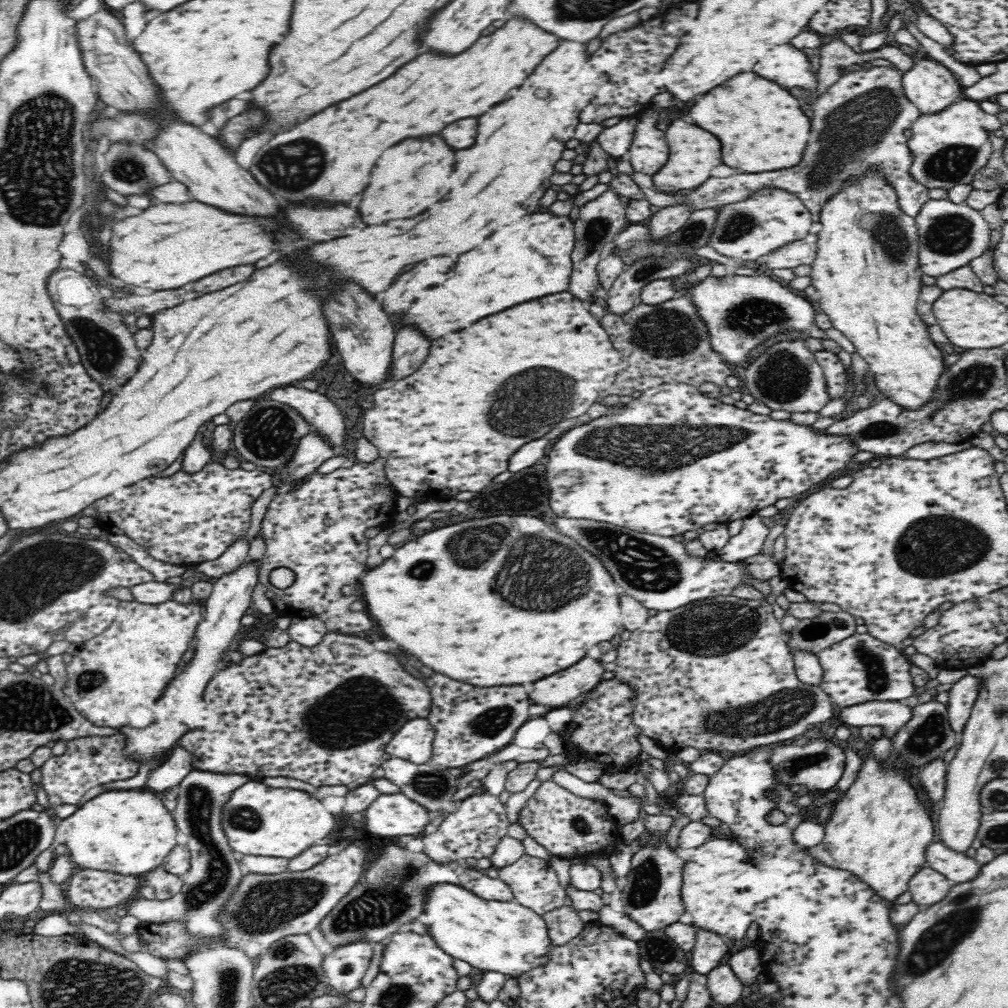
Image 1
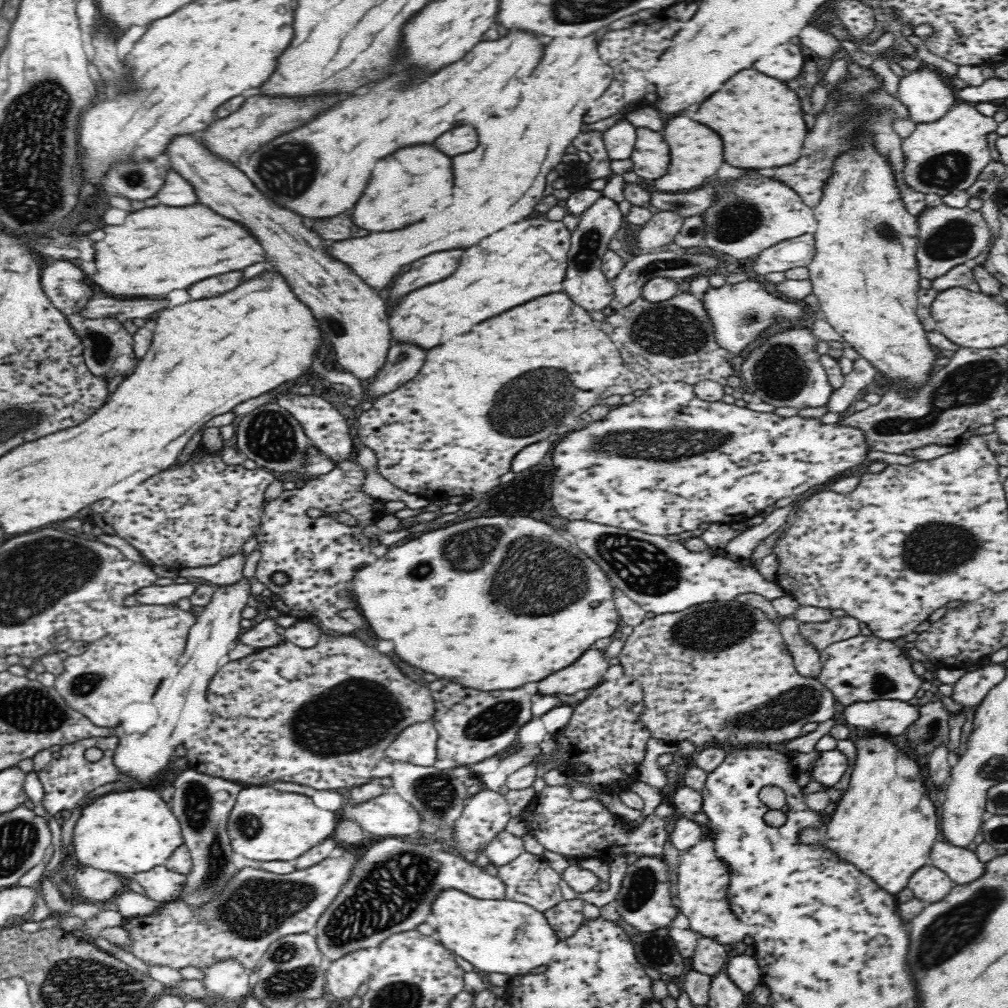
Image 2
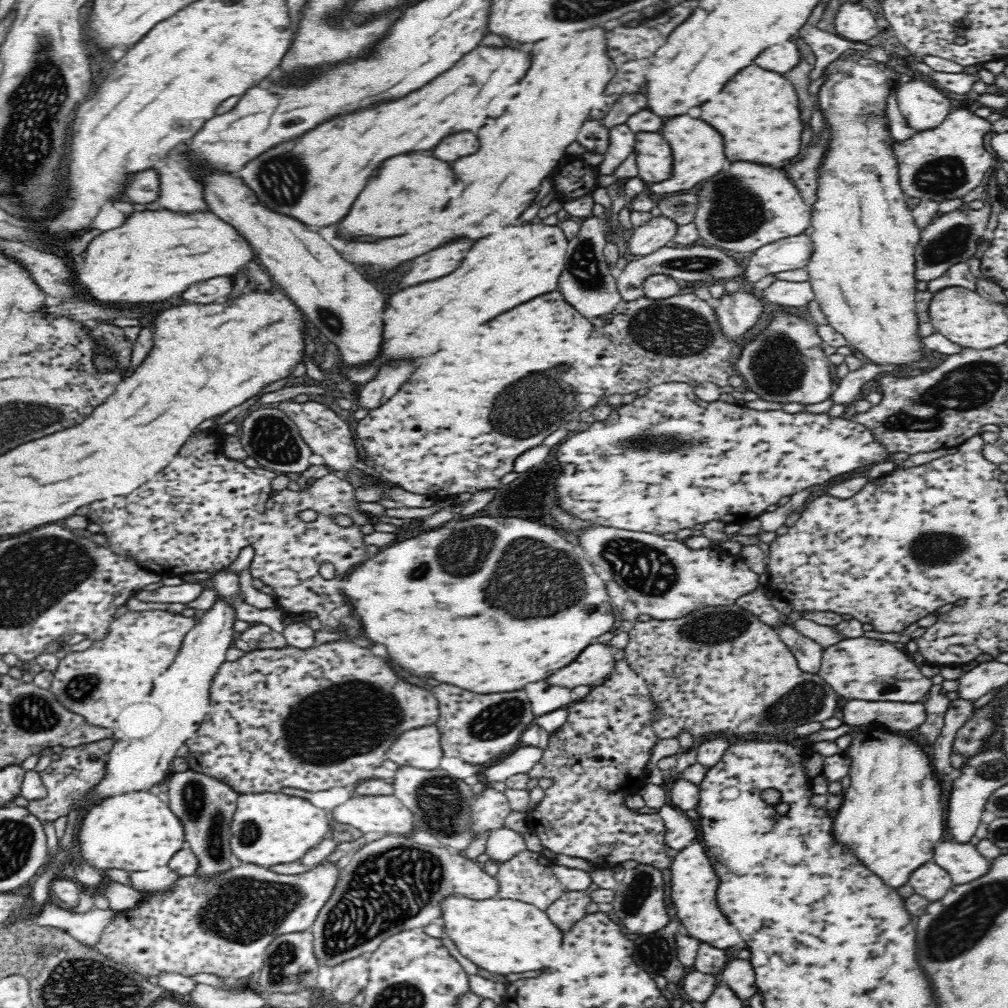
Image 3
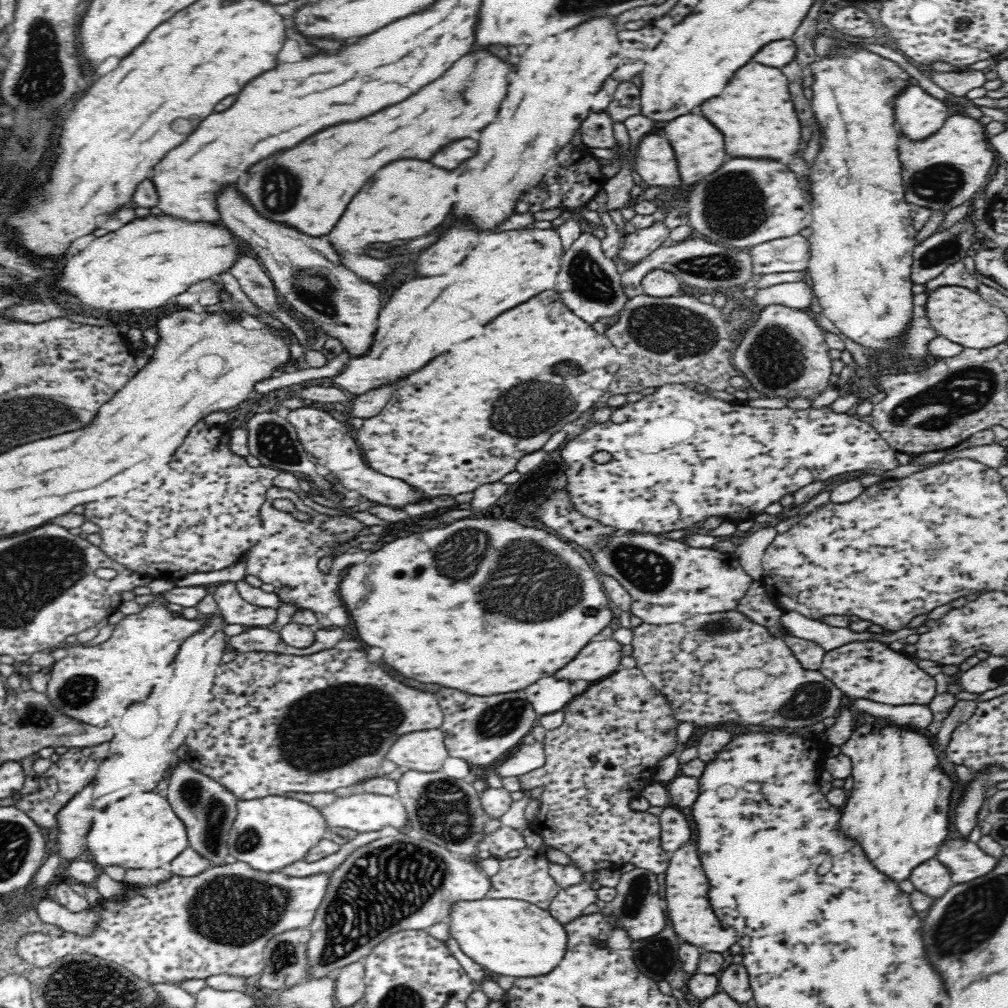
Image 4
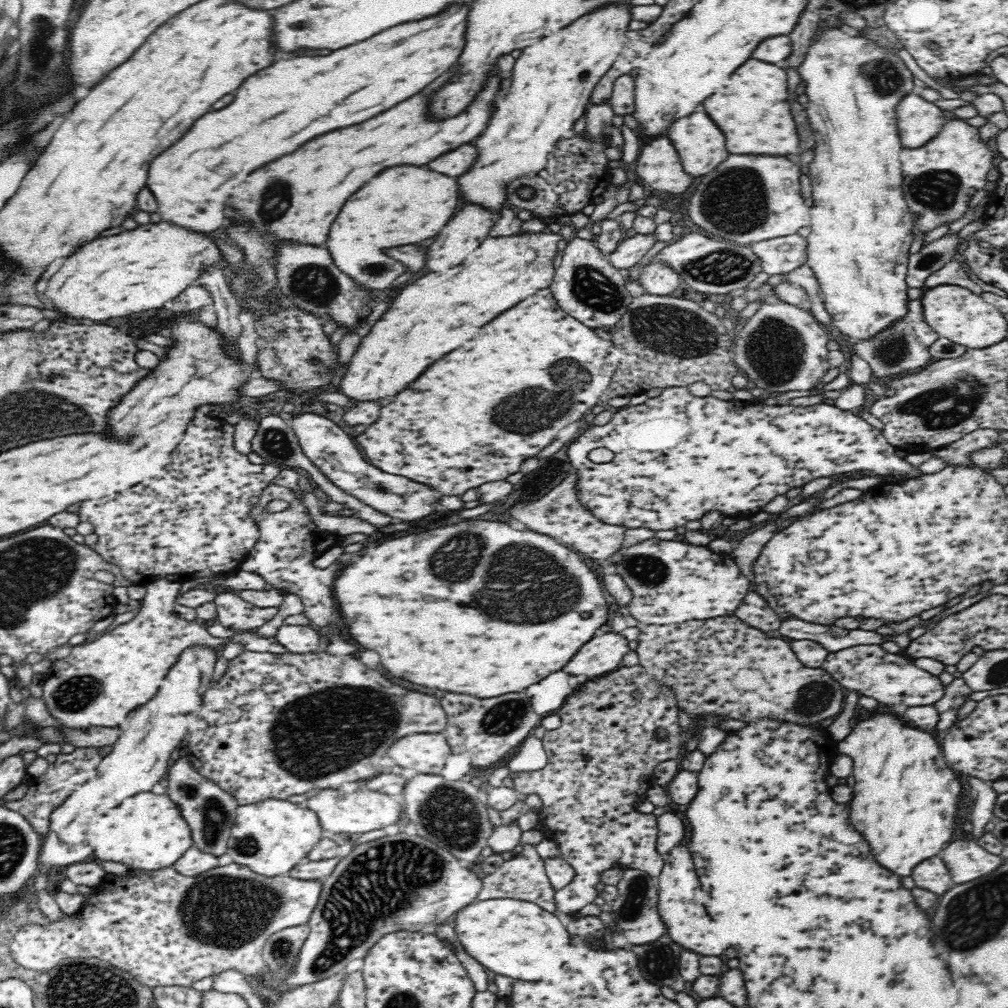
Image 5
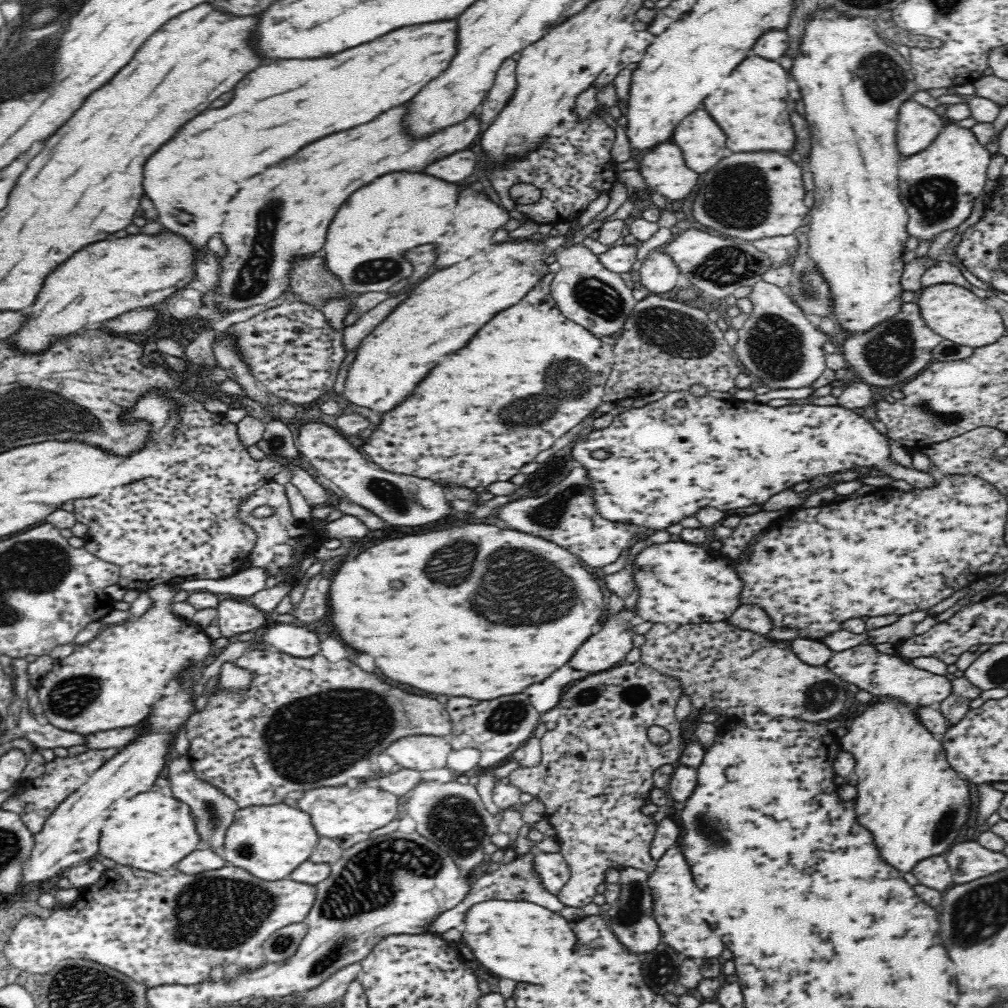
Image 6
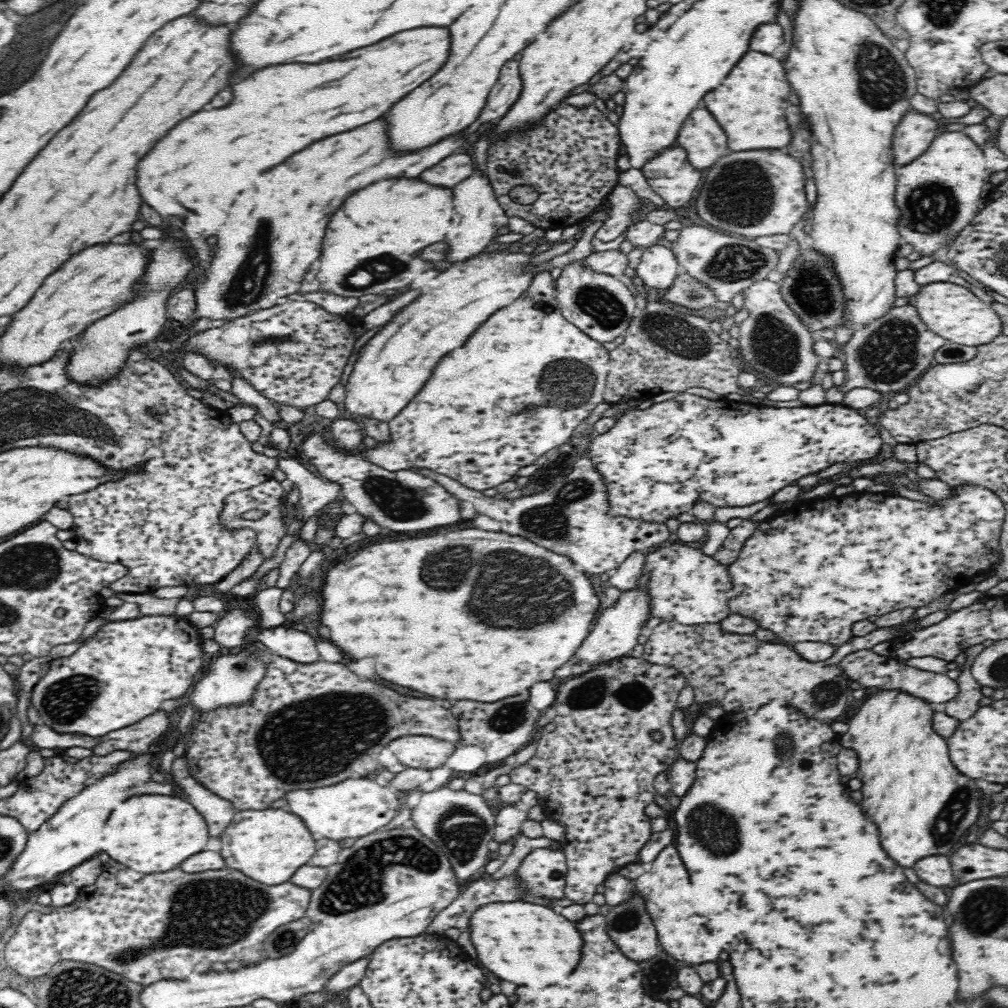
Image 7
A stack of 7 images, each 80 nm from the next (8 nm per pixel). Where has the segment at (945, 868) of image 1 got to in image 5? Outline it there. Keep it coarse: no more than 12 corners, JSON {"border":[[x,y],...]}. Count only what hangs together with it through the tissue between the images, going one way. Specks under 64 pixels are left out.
{"border":[[972,840],[948,844],[940,856],[956,884],[990,874],[1000,856]]}

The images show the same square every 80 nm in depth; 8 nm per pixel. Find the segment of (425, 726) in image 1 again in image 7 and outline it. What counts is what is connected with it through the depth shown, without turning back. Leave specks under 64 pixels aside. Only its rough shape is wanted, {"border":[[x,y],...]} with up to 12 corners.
{"border":[[403,736],[387,747],[407,767],[446,763],[455,743]]}

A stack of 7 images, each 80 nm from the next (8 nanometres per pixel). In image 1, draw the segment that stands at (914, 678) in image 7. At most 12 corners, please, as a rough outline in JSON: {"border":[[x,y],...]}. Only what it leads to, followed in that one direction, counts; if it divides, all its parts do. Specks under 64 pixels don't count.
{"border":[[867,633],[821,650],[819,687],[844,708],[914,694],[911,661]]}

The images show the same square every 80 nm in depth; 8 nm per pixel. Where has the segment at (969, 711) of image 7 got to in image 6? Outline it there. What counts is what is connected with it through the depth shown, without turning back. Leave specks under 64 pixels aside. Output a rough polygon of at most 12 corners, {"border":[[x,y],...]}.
{"border":[[964,676],[950,681],[950,696],[939,702],[946,728],[958,724],[981,690]]}

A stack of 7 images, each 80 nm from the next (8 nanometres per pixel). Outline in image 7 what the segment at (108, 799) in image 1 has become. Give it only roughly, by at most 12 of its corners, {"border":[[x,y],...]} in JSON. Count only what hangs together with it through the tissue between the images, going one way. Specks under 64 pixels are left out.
{"border":[[180,796],[125,800],[102,852],[143,874],[204,850],[208,828]]}

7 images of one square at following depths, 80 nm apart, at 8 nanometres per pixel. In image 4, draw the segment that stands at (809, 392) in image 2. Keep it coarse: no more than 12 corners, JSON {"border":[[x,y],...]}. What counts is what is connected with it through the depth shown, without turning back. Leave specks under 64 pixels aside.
{"border":[[771,304],[732,360],[762,398],[833,388],[826,331]]}

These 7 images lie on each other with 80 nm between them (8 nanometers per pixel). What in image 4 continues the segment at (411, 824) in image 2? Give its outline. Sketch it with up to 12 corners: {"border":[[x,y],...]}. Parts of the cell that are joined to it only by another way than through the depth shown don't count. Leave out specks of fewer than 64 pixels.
{"border":[[354,791],[319,808],[332,826],[356,833],[394,826],[408,812],[397,796]]}

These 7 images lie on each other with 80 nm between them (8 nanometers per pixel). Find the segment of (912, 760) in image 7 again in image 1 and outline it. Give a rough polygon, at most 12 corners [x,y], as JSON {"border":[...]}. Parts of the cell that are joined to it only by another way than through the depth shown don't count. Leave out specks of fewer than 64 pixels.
{"border":[[864,762],[818,865],[896,904],[935,837],[903,771]]}

